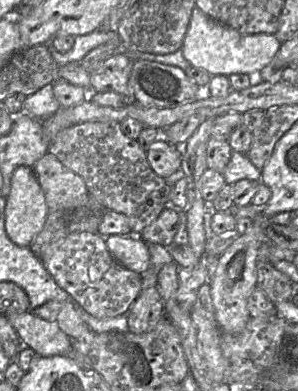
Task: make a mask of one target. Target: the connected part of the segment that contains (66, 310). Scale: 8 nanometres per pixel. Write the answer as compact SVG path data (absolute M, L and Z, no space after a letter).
M48 301L30 311L48 322L56 323L70 340L79 339L82 332L89 332L90 329L80 317L74 305L74 301Z

